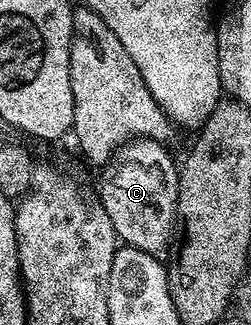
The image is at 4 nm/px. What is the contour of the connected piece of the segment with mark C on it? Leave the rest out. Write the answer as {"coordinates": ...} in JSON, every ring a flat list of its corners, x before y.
{"coordinates":[[130,140,120,146,112,158,104,163,101,174,101,194,99,201,101,207,107,212,111,224,115,228,118,239,124,245,134,246,155,259,162,257,165,249,168,251,169,233,175,230,175,211,177,209,177,195,179,193,179,170,160,151,162,150,151,140]]}

